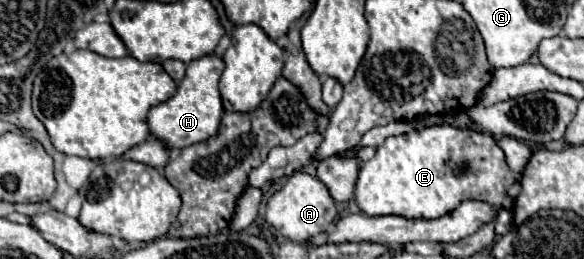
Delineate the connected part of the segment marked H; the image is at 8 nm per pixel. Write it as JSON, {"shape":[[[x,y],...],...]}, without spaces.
{"shape":[[[204,55],[188,63],[186,75],[178,85],[178,91],[164,103],[150,109],[148,125],[156,139],[166,143],[170,149],[182,149],[200,141],[210,139],[222,119],[222,97],[218,93],[218,81],[222,75],[222,57],[218,55]]]}

